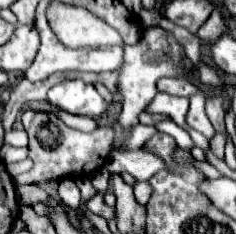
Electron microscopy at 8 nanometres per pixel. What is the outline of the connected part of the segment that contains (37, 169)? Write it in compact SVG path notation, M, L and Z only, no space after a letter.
M26 110L22 114L24 130L28 132L28 158L34 162L30 176L34 182L56 182L66 176L88 176L104 166L114 146L114 130L102 126L92 134L84 134L66 126L56 114Z

